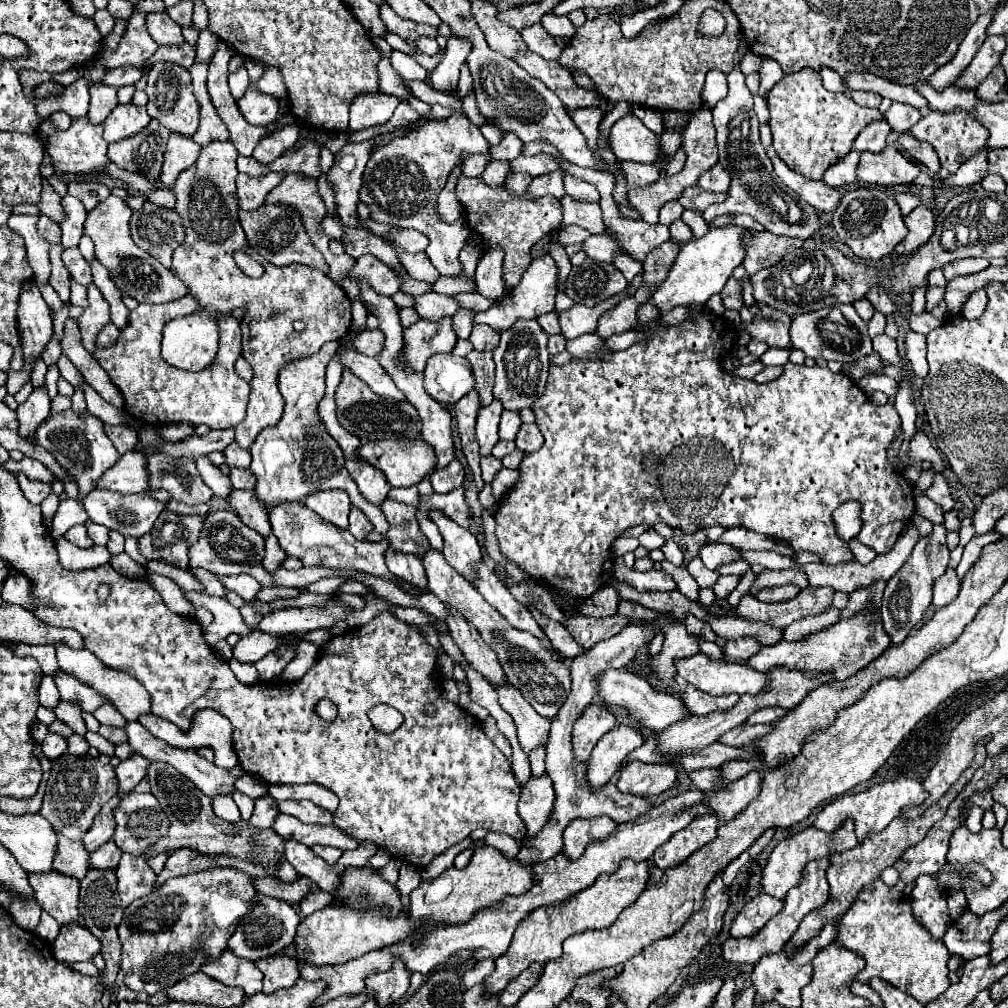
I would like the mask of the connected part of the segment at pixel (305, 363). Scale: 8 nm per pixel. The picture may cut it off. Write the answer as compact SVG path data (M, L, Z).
M336 340L326 342L312 358L290 362L286 368L282 368L278 388L286 402L284 416L274 428L262 430L250 448L252 452L250 470L256 478L254 494L268 510L284 502L304 502L304 498L310 494L336 488L348 492L352 506L360 508L362 496L358 492L356 482L350 478L344 466L344 454L336 440L324 430L320 418L316 418L316 406L324 396L326 366L338 348L340 342Z

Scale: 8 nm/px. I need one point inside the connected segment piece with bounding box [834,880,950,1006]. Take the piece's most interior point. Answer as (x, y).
(879, 927)

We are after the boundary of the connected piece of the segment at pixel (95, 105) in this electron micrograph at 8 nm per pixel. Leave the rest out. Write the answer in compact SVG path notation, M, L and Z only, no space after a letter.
M100 84L100 86L92 86L90 90L90 110L88 110L88 118L92 124L102 124L102 120L110 114L110 110L118 104L116 98L116 90L114 86L108 84Z

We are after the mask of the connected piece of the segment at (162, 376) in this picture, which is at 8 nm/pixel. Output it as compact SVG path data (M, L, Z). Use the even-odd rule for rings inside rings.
M184 296L166 304L140 304L132 310L132 320L126 330L120 332L116 346L98 350L98 362L108 372L114 386L126 400L126 412L136 420L152 426L164 426L172 422L184 422L190 426L206 424L210 428L234 428L244 420L248 404L248 382L236 376L234 362L240 358L240 322L234 316L220 316L220 348L212 368L200 372L186 372L170 366L160 356L162 326L168 320L188 316L198 310L198 302L192 296Z

